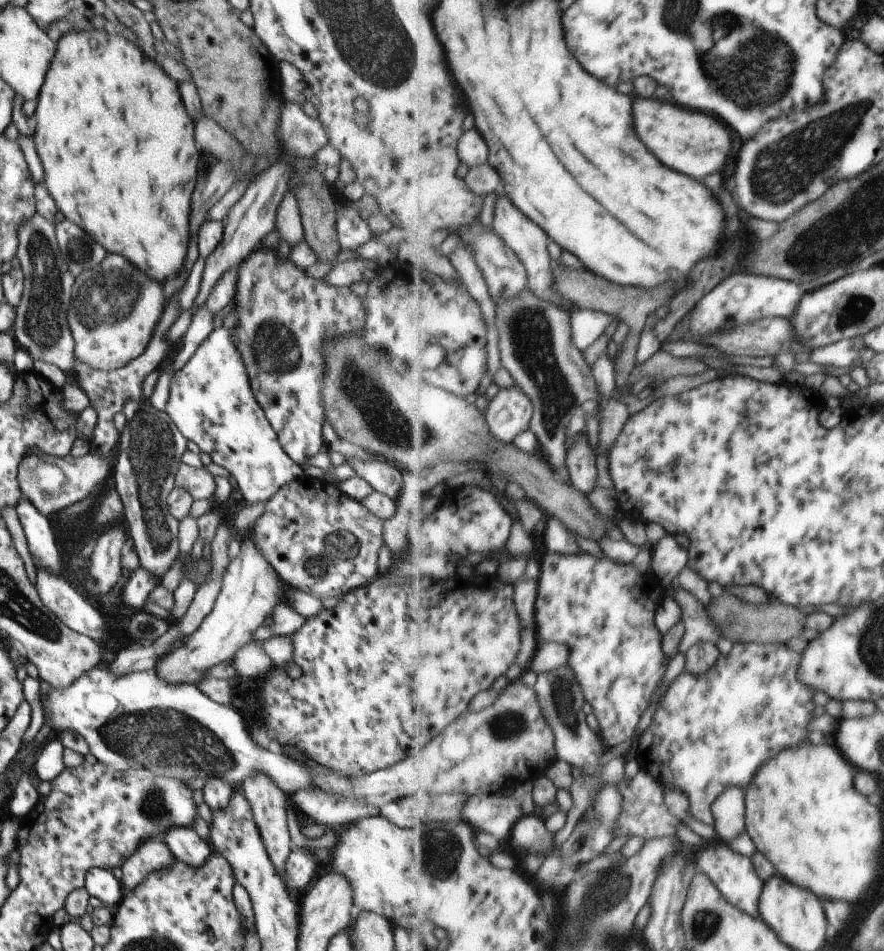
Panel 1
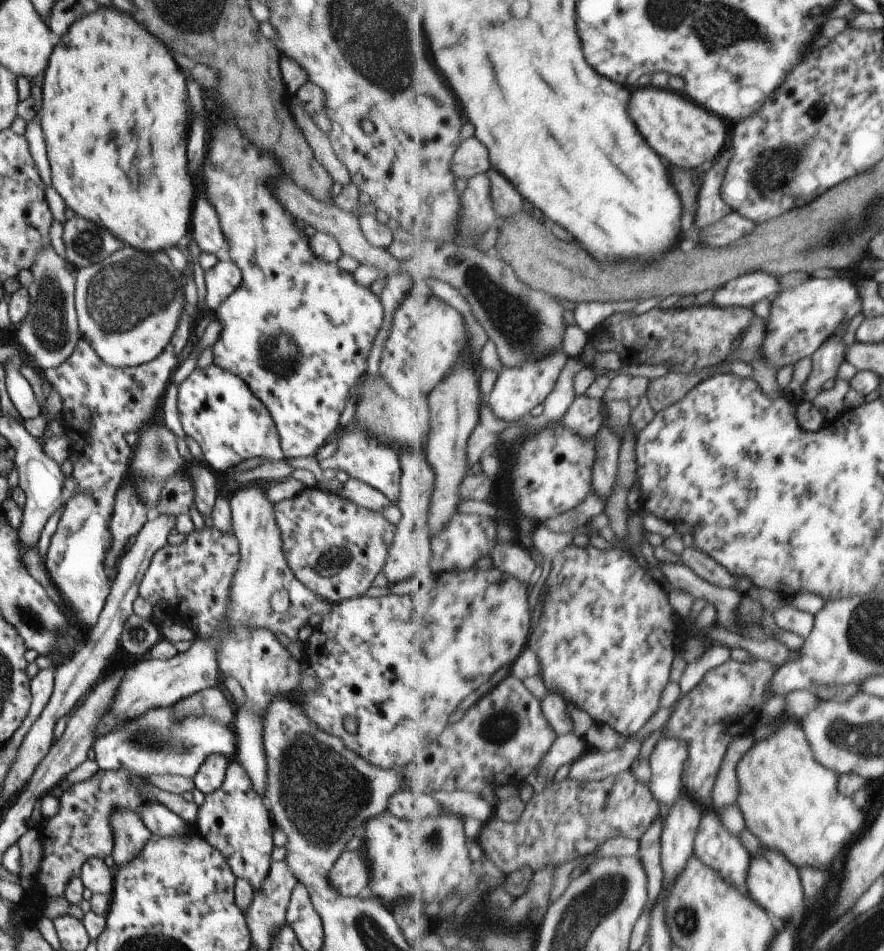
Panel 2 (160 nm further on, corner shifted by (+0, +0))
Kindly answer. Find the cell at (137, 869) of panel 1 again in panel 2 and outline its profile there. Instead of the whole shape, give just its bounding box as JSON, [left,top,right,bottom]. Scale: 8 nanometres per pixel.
[108,809,151,866]

